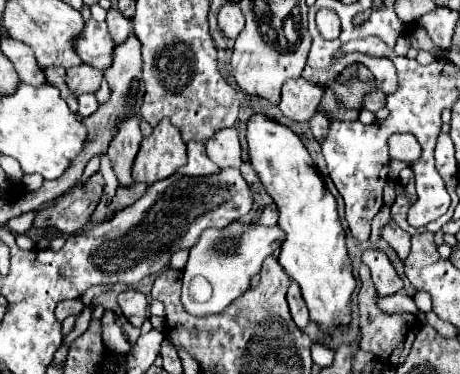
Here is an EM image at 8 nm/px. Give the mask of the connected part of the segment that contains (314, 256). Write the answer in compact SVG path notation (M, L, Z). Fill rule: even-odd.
M253 115L247 125L247 141L249 141L249 159L257 175L261 177L267 193L279 207L279 227L285 231L287 239L281 245L279 263L287 271L287 275L301 287L303 301L309 309L309 317L319 325L323 333L345 331L351 323L351 295L355 291L355 277L351 273L351 259L345 249L345 231L337 217L337 201L333 195L327 195L327 189L315 171L315 165L303 145L303 141L289 129L283 127L263 115Z

